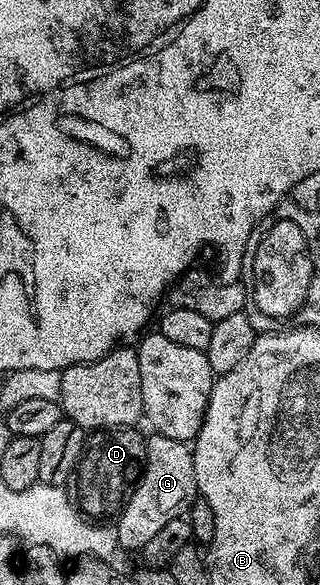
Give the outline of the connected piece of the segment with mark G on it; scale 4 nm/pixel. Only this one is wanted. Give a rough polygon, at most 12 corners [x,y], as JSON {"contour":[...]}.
{"contour":[[164,434],[117,518],[142,551],[197,498],[192,447]]}

